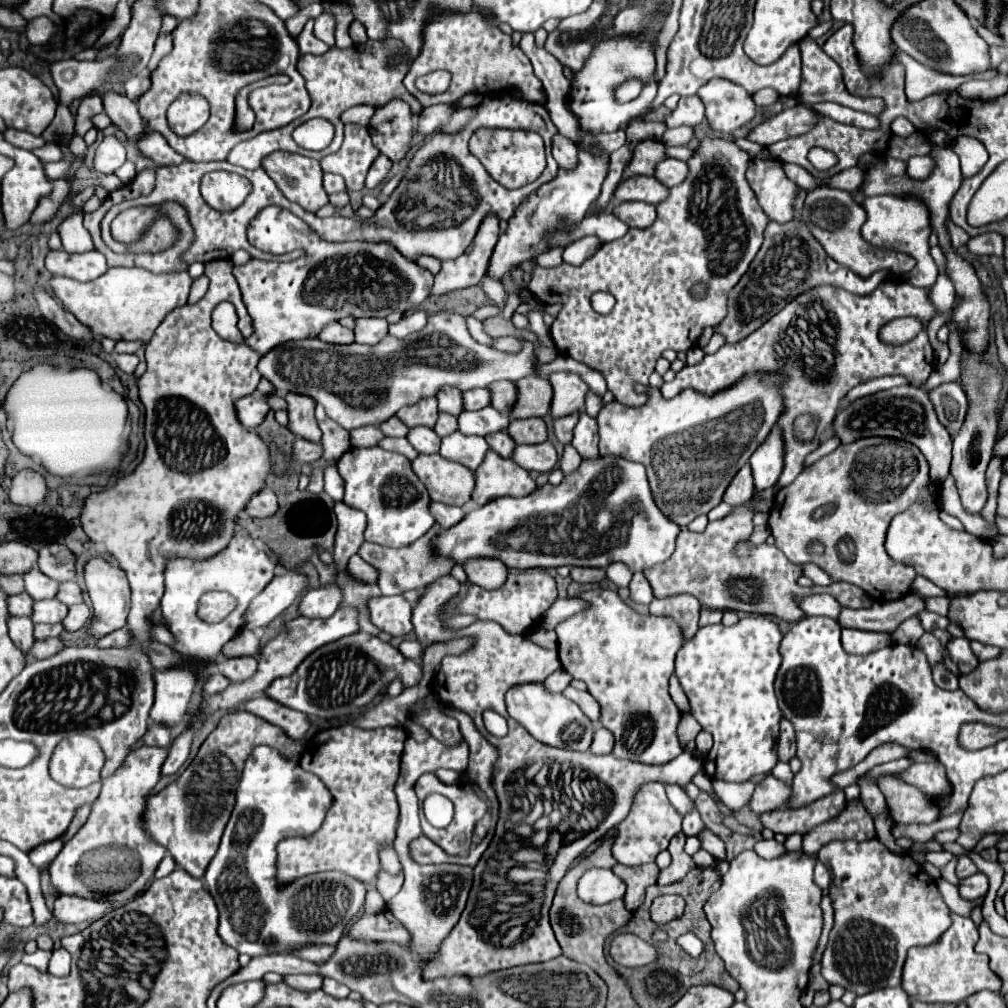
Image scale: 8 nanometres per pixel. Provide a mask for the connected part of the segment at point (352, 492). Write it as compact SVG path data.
M380 446L374 448L350 448L348 452L342 454L342 458L336 464L338 474L344 480L344 502L352 508L364 510L366 512L366 530L364 530L364 540L366 542L374 542L380 546L388 546L388 548L404 548L406 544L416 542L418 538L422 538L432 526L434 526L434 518L428 512L428 492L424 488L424 484L418 480L418 476L412 470L412 464L406 456L398 454L398 452L388 452Z

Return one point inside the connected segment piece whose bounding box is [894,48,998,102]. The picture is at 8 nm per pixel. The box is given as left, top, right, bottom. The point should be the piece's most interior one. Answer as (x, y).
(920, 81)

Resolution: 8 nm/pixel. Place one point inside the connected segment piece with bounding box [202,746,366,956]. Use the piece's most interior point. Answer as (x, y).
(276, 798)

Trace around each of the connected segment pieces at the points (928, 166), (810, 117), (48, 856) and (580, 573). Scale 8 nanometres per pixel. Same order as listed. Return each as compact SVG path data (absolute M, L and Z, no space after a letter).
M922 156L922 158L912 158L912 162L908 162L908 168L918 168L920 180L926 180L934 168L934 158L932 156Z
M798 104L794 108L786 108L780 114L764 120L748 134L748 140L758 142L760 146L768 146L784 138L806 134L816 124L818 124L818 116L810 108Z
M58 838L56 840L38 846L32 850L28 856L32 864L38 868L41 868L46 862L52 861L60 852L60 849L62 849L62 847L63 842Z
M572 568L570 578L576 582L602 582L606 578L604 568Z

